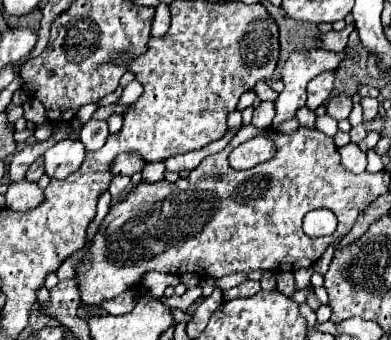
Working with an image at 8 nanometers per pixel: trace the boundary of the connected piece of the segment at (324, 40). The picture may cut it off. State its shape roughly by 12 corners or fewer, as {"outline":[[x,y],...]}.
{"outline":[[356,24],[346,26],[336,32],[330,30],[320,34],[318,46],[342,52],[350,32],[356,30]]}

